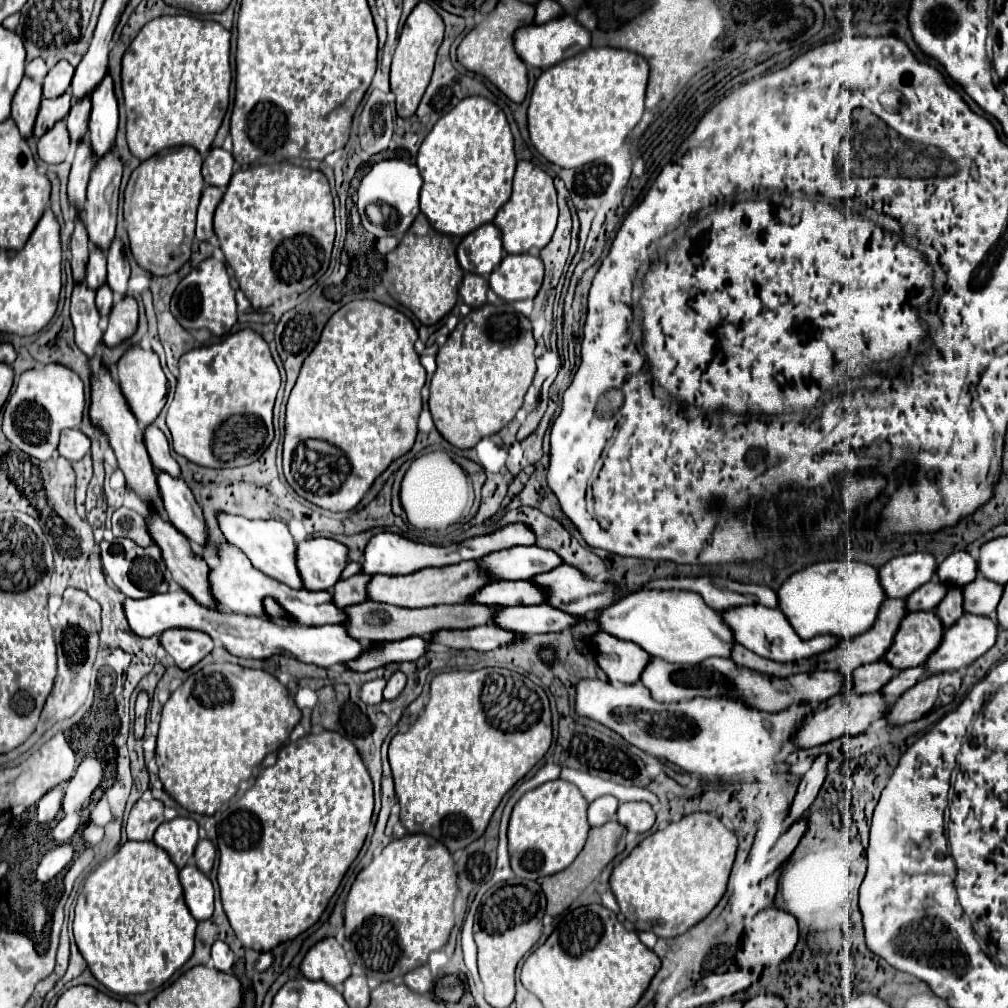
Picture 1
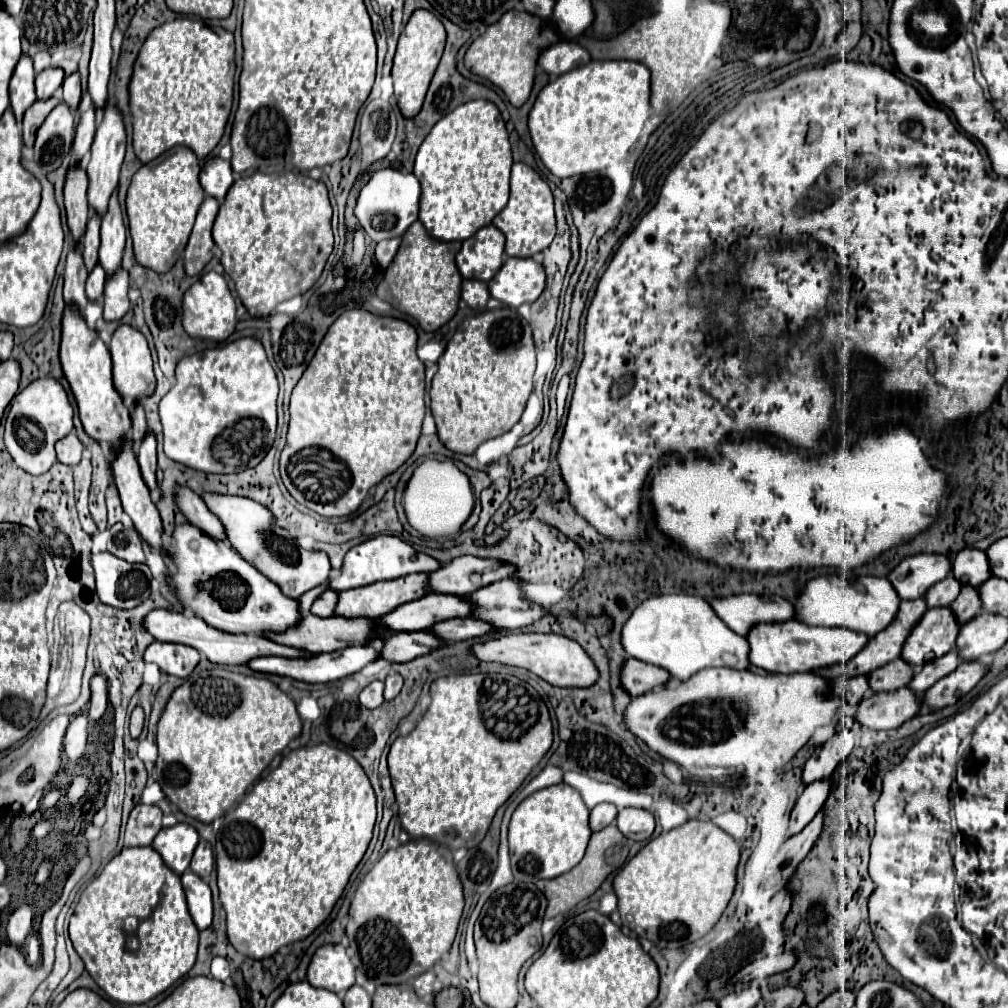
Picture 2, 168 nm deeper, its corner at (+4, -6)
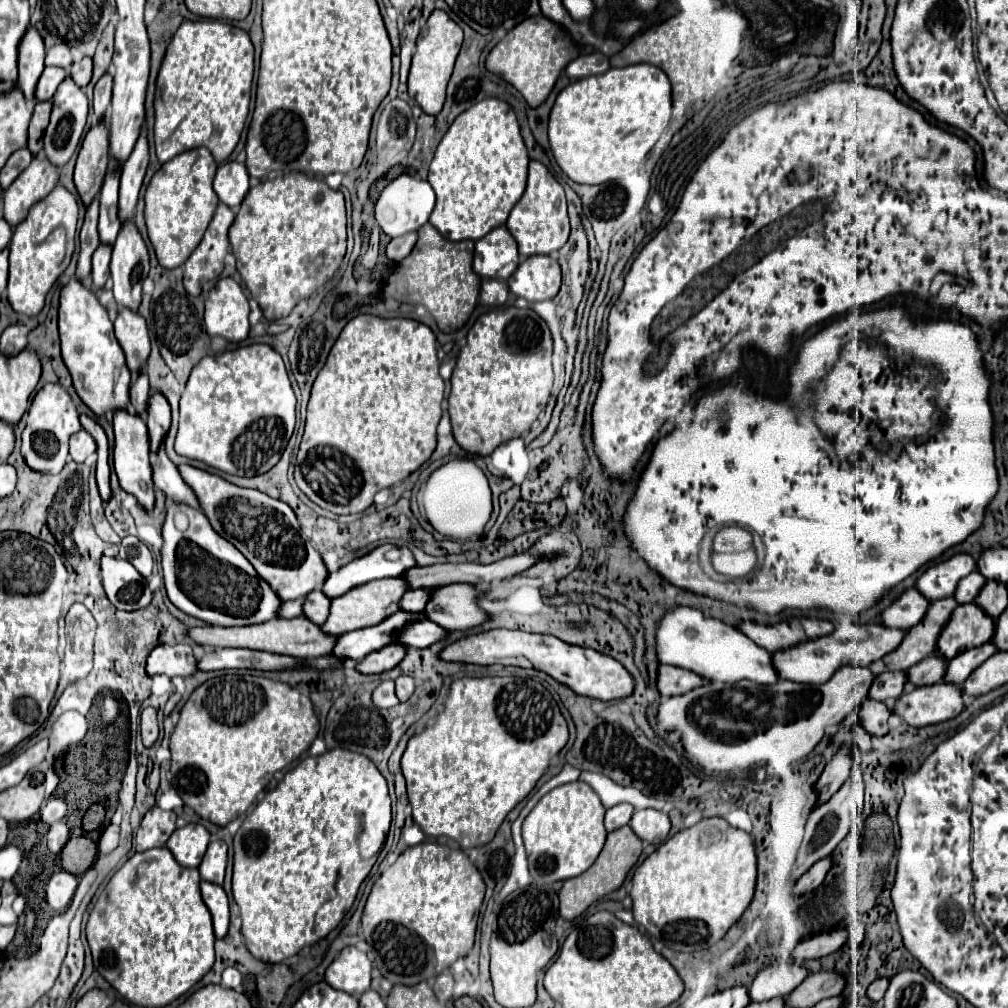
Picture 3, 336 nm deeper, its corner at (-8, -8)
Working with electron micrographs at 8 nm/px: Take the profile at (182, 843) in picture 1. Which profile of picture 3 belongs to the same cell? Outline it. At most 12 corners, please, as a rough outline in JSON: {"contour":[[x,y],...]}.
{"contour":[[201,824],[177,828],[167,842],[175,860],[197,868],[209,846]]}

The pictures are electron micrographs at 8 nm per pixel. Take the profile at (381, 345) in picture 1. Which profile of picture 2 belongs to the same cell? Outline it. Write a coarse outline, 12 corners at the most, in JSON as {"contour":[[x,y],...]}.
{"contour":[[347,310],[291,394],[289,494],[349,516],[413,454],[417,332]]}

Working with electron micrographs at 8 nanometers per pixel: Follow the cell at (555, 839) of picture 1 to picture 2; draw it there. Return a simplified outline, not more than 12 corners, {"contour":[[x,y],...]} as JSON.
{"contour":[[557,784],[527,796],[509,824],[515,880],[581,862],[589,808]]}

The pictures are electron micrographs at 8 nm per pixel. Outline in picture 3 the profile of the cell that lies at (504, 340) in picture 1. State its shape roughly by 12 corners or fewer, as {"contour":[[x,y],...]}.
{"contour":[[481,314],[451,376],[455,442],[489,456],[549,402],[551,332]]}

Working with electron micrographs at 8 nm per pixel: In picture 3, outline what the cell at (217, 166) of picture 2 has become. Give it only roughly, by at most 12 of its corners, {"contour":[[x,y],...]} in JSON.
{"contour":[[245,164],[217,168],[213,188],[221,202],[237,208],[249,190]]}

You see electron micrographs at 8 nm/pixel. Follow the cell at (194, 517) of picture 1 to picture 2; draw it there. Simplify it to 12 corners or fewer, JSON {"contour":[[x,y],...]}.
{"contour":[[147,432],[137,460],[145,484],[155,490],[157,440]]}

